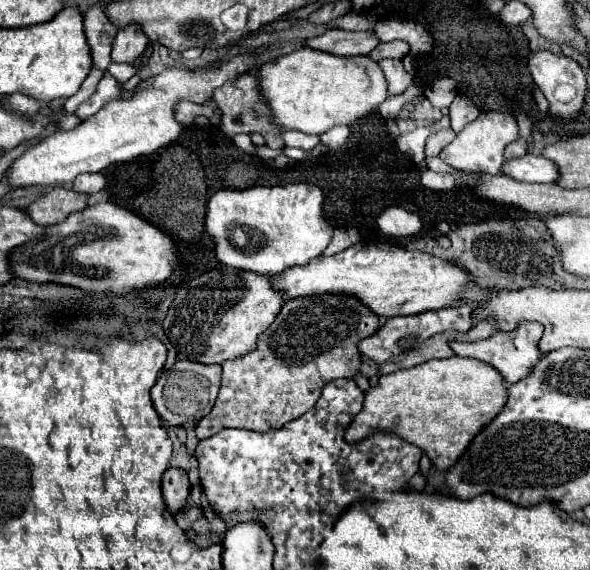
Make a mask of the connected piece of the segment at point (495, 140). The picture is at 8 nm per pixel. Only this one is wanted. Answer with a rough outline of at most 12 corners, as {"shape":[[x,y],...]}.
{"shape":[[482,111],[440,159],[496,175],[518,139],[512,113]]}

